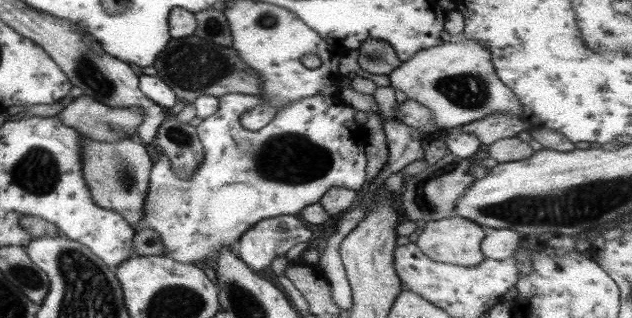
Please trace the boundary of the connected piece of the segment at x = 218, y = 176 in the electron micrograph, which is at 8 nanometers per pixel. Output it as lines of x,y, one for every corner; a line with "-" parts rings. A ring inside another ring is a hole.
225,94
218,98
218,108
213,114
205,117
196,126
196,133
199,137
199,141
203,147
203,158
199,162
199,166
185,178
177,178
169,166
169,158
157,147
156,155
154,154
154,148
152,148
153,162
151,171
149,174
149,183
147,196
143,203
143,218
142,225
151,229
160,240
161,246
163,247
163,257
167,259
173,259
176,263
190,264
195,266
196,263
205,263
205,261
211,261
217,257
217,253
222,248
233,249
239,237
251,228
255,223
261,222
263,219
275,218
283,215
297,216
307,205
318,203
321,200
321,196
332,187
345,187
347,189
357,191
361,189
361,185
365,180
365,142
367,141
367,135
364,128
355,123
353,115
355,110
344,104
337,95
327,96
317,94
311,97
299,98
293,102
281,105
281,108
277,109
275,116
267,122
267,125
263,126
259,131
247,131
247,129
241,127
239,124
239,115
243,111
249,111
253,107
259,105
259,96
257,95
243,95
243,94
-
237,139
239,141
247,141
249,143
249,149
251,151
237,151

